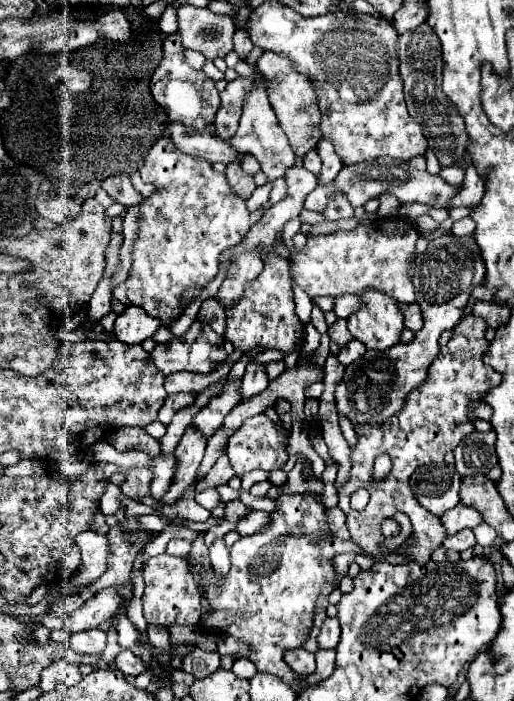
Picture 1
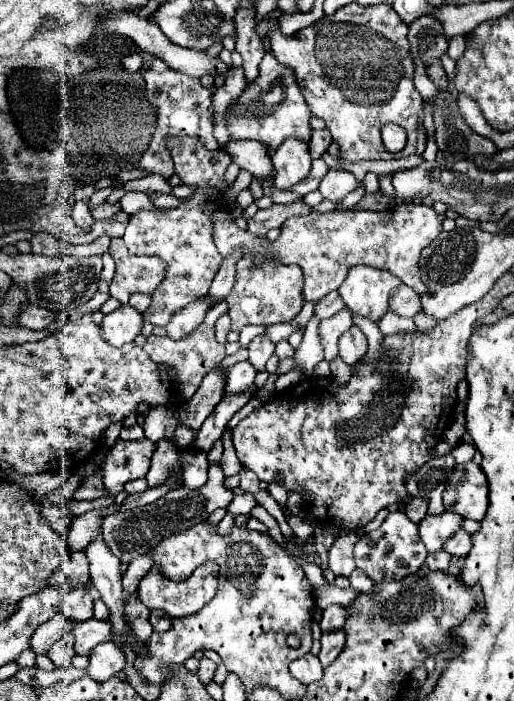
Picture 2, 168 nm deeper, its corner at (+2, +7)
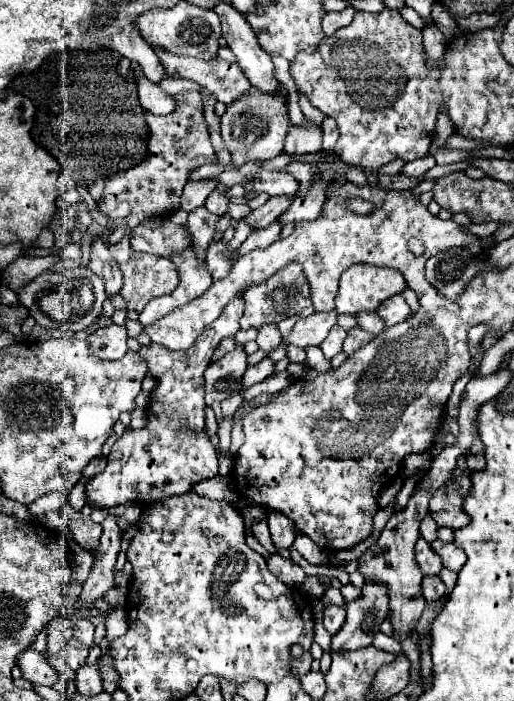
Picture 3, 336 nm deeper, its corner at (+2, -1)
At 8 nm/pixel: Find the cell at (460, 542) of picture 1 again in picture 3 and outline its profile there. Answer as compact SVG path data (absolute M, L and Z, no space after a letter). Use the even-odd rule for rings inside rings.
M433 540L431 548L441 556L443 566L449 568L449 570L453 570L453 572L459 572L463 568L463 564L467 562L463 550L457 548L457 546L453 546L453 544L447 544L447 542L441 542L441 540Z

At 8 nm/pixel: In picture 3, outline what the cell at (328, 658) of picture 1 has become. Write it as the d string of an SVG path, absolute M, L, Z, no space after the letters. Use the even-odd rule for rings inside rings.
M367 578L359 598L347 604L347 620L343 628L333 636L331 652L323 654L321 672L325 674L329 670L333 652L369 646L373 642L373 636L379 632L379 626L385 622L387 612L389 612L389 594L385 584Z

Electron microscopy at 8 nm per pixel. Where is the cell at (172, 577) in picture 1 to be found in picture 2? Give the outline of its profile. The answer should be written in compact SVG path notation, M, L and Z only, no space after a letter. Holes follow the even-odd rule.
M206 562L199 566L187 580L177 582L177 580L167 578L161 570L151 568L143 576L137 594L139 594L141 602L145 602L145 606L149 610L159 608L159 610L165 610L171 618L181 618L181 616L187 616L187 614L193 614L193 612L201 610L201 606L205 606L205 602L209 602L215 596L215 590L217 590L218 586L217 573L219 570L220 568L216 563Z

